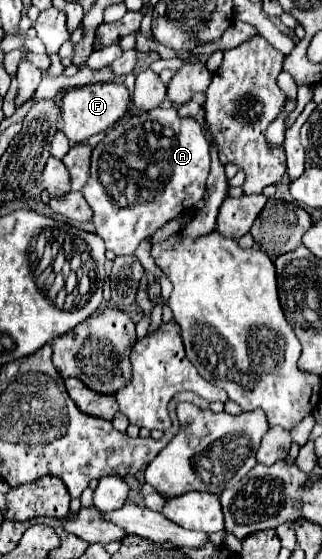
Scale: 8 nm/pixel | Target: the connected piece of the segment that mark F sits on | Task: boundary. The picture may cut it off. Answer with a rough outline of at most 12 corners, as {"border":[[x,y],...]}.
{"border":[[125,85],[73,87],[61,131],[73,145],[129,113]]}

